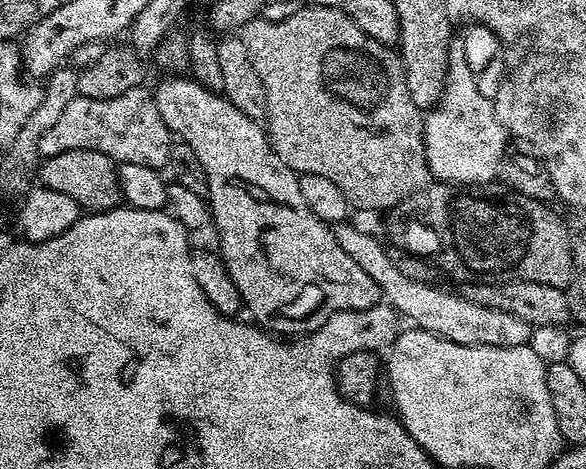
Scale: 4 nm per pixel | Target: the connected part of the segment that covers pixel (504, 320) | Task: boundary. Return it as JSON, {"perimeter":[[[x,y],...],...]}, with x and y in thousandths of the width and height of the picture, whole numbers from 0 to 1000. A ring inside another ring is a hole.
{"perimeter":[[[601,473],[575,475],[568,484],[568,495],[570,514],[580,520],[580,529],[587,531],[587,537],[594,539],[594,546],[606,554],[608,563],[613,563],[614,571],[642,601],[654,642],[679,663],[684,676],[700,678],[708,697],[737,706],[747,719],[771,725],[778,733],[792,733],[795,740],[887,740],[903,736],[910,697],[887,676],[869,672],[867,665],[858,665],[853,659],[828,657],[826,650],[807,648],[807,644],[776,620],[771,625],[751,616],[749,608],[700,597],[696,588],[683,580],[671,554],[671,544],[666,537],[660,539],[638,505],[601,480]]]}

